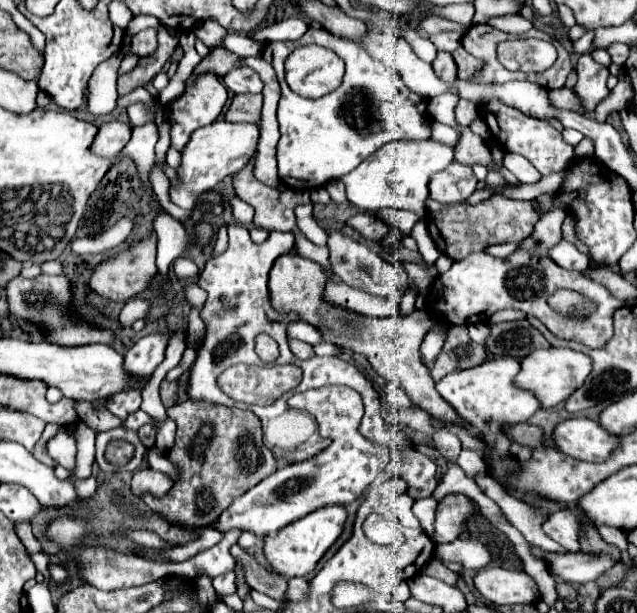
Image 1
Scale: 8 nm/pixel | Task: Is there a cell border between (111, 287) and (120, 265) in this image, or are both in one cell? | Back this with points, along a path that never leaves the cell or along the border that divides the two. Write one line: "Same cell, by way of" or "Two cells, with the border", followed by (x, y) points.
Same cell, by way of (121, 278)

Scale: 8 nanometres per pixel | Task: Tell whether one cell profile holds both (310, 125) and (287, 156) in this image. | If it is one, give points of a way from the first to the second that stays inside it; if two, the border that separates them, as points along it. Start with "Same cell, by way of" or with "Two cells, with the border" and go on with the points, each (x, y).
Same cell, by way of (303, 141)

